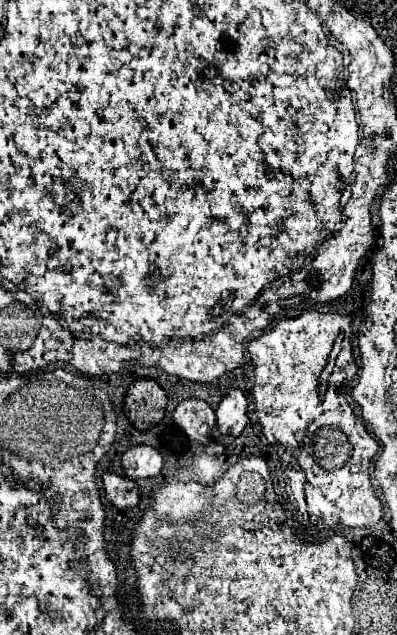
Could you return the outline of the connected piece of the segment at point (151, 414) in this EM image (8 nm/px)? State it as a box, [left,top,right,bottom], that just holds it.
[124,379,166,429]

